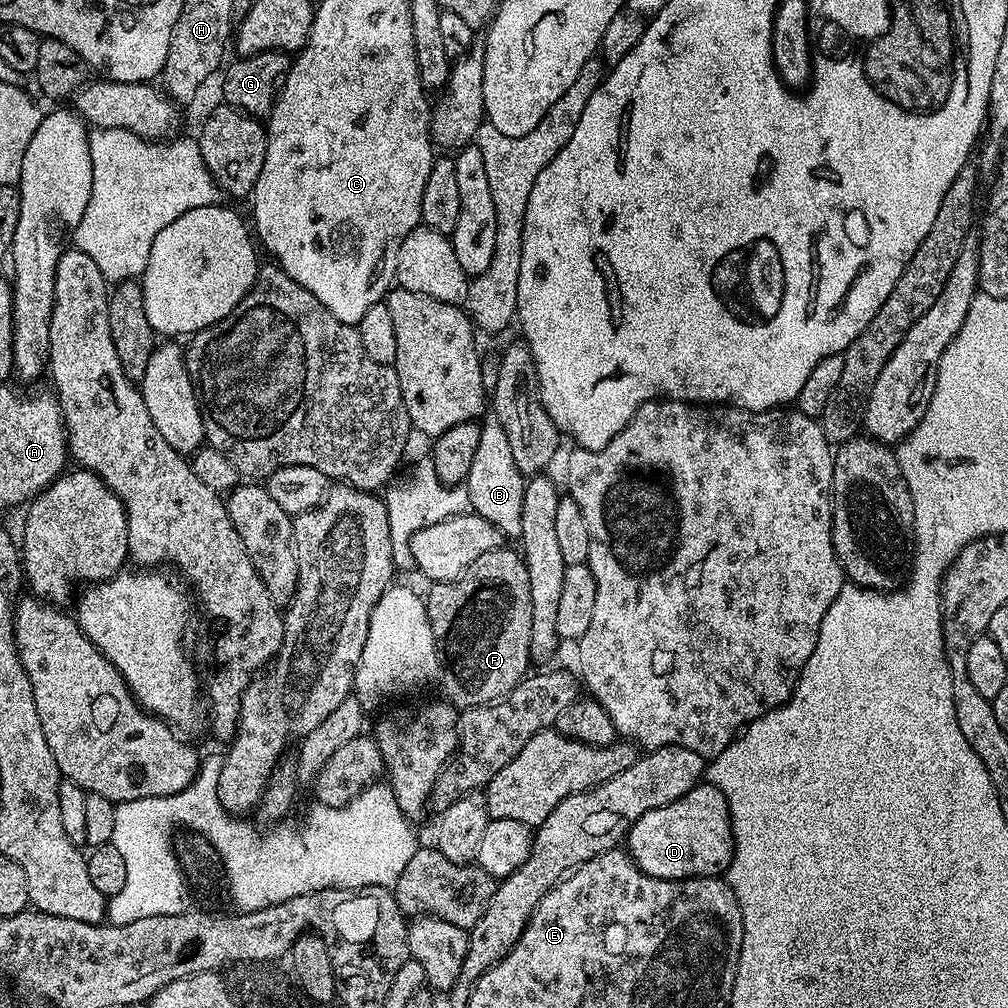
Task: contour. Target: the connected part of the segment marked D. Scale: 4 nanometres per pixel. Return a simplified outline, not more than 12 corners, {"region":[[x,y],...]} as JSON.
{"region":[[701,782],[646,810],[626,851],[654,878],[723,877],[732,819]]}

